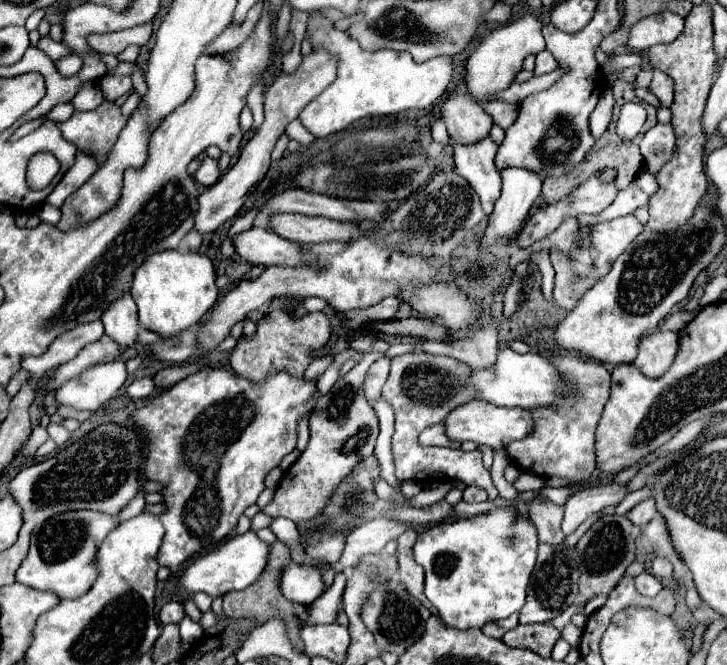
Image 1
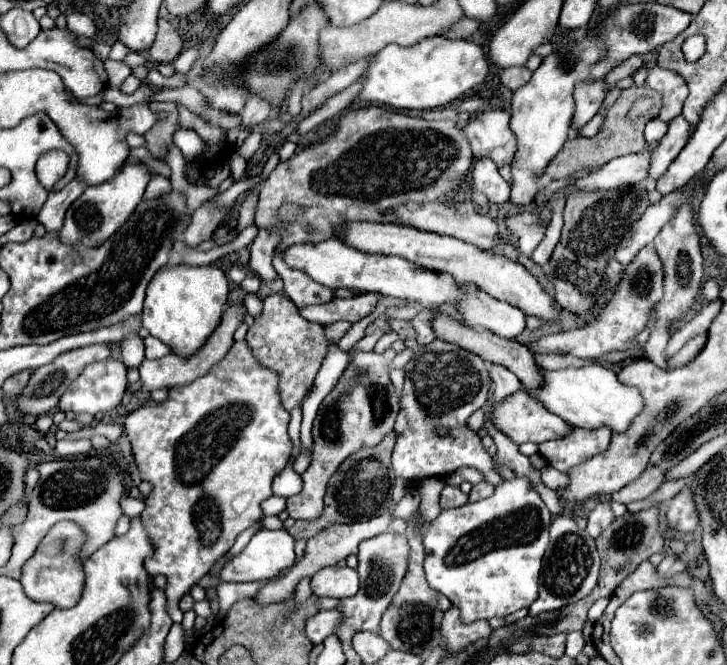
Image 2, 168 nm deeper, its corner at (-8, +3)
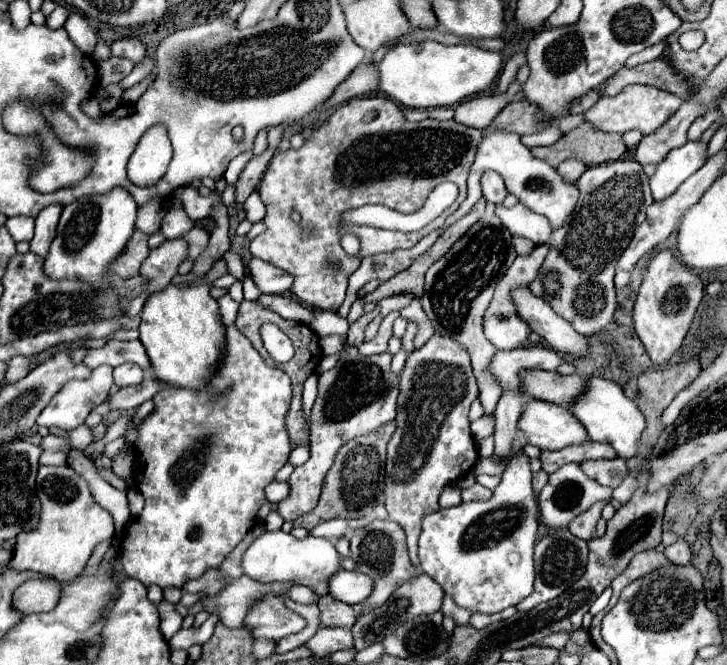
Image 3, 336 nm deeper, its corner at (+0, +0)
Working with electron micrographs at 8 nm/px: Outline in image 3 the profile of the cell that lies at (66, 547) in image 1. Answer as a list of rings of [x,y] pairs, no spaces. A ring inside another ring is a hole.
[[[28,578],[14,592],[14,608],[24,614],[50,612],[60,602],[62,586],[50,578]]]

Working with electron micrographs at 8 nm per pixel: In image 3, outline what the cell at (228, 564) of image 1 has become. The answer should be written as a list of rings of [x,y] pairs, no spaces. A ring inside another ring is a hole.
[[[282,530],[264,532],[258,536],[250,548],[242,556],[242,570],[248,578],[258,582],[276,582],[276,580],[294,580],[302,586],[308,586],[318,596],[326,594],[328,578],[340,568],[340,556],[334,548],[334,542],[324,538],[306,536],[304,540],[294,538],[292,534],[286,534]]]

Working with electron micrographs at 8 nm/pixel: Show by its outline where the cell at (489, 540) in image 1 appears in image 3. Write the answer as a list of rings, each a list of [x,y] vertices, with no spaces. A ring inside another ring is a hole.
[[[520,452],[520,456],[514,456],[510,460],[508,468],[504,470],[502,482],[492,490],[492,496],[488,500],[460,502],[454,508],[442,508],[422,520],[422,534],[418,540],[418,558],[422,572],[428,574],[436,584],[440,584],[444,594],[448,594],[460,608],[466,608],[472,614],[496,614],[508,606],[516,606],[532,594],[536,576],[532,556],[536,530],[540,524],[540,508],[530,480],[530,460]]]

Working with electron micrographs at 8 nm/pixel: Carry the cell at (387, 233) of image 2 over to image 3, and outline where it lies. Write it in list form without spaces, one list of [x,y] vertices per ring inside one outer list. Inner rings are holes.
[[[514,288],[512,302],[516,306],[516,314],[530,326],[532,332],[542,336],[552,350],[570,358],[582,358],[588,352],[586,338],[580,336],[572,324],[552,312],[546,300],[534,296],[530,288]]]

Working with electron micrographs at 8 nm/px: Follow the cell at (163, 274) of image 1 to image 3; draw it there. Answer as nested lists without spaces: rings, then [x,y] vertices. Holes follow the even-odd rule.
[[[198,282],[190,286],[168,284],[164,290],[152,292],[140,314],[140,342],[146,346],[146,352],[152,362],[152,374],[158,380],[170,386],[204,388],[226,342],[226,328],[220,320],[218,302],[210,296],[210,286],[206,282]]]

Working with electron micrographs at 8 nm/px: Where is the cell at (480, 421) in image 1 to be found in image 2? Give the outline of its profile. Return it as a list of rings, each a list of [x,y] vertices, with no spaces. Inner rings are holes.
[[[520,389],[518,393],[510,395],[502,403],[494,403],[492,405],[492,421],[502,433],[512,437],[512,441],[518,443],[518,445],[526,443],[526,441],[544,443],[544,441],[550,441],[550,439],[560,439],[560,437],[566,437],[572,431],[572,425],[564,423],[560,417],[556,417],[548,409],[544,409],[544,405],[540,405],[540,401],[536,401],[532,395],[528,395],[526,389]]]

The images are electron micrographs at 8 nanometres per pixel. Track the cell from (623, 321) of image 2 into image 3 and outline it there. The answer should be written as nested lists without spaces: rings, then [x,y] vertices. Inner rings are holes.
[[[530,344],[508,352],[496,352],[490,372],[500,380],[502,388],[518,388],[520,370],[556,370],[564,358],[544,344]]]

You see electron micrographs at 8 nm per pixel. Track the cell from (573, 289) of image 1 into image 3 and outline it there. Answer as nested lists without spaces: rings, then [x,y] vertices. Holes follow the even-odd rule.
[[[634,160],[590,166],[576,180],[576,188],[580,192],[576,208],[560,228],[552,230],[550,252],[530,290],[546,300],[558,316],[568,320],[578,334],[590,336],[614,316],[614,266],[654,200],[648,192],[644,170]]]

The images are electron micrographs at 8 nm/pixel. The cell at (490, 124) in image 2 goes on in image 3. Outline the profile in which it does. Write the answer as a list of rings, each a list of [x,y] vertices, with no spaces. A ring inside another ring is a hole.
[[[498,128],[498,130],[482,136],[482,140],[478,144],[478,150],[476,150],[474,164],[470,168],[470,176],[468,176],[468,196],[460,204],[460,208],[452,216],[446,218],[444,226],[450,226],[456,220],[460,220],[476,204],[476,200],[478,200],[478,188],[480,188],[480,176],[488,168],[494,170],[494,172],[498,172],[502,176],[508,192],[514,194],[524,206],[528,206],[530,210],[534,210],[538,214],[544,214],[550,220],[552,228],[558,228],[570,216],[570,212],[574,210],[574,204],[576,204],[576,188],[574,188],[574,184],[564,182],[554,168],[550,168],[542,160],[536,160],[530,154],[530,150],[520,142],[518,134]]]

